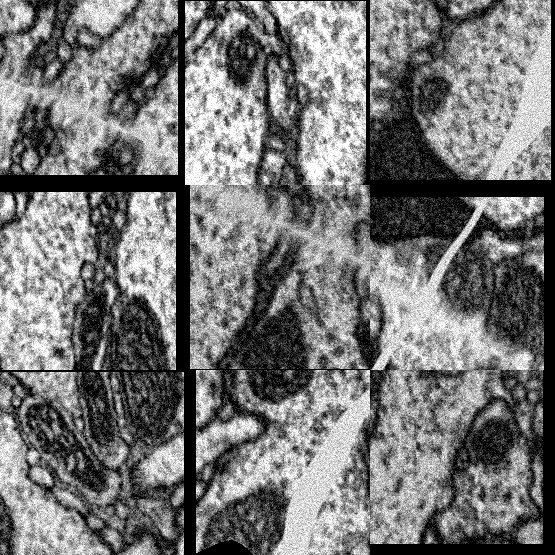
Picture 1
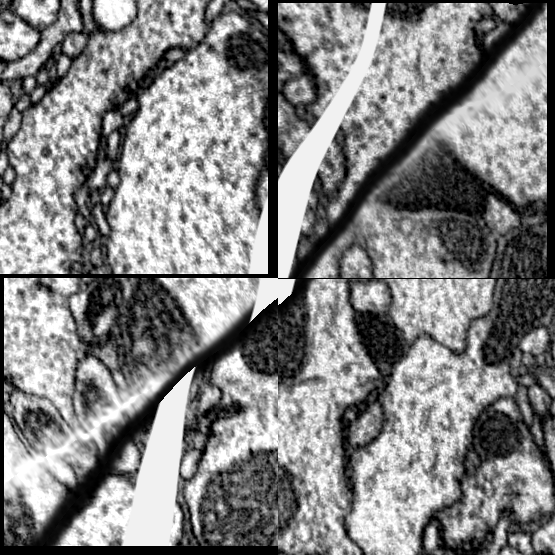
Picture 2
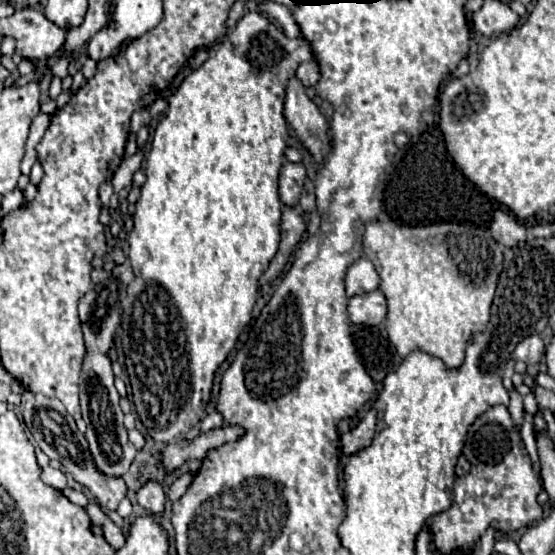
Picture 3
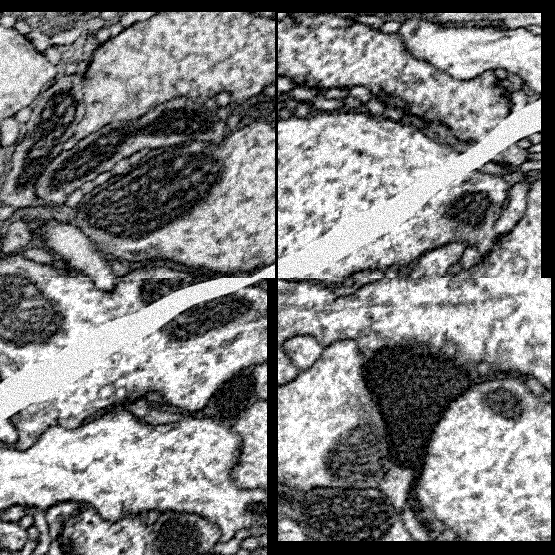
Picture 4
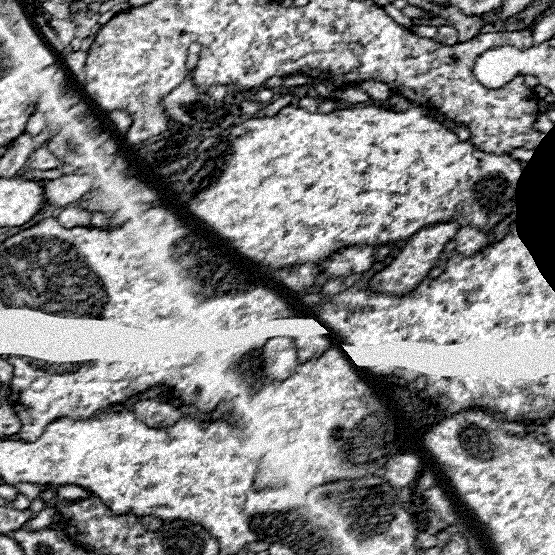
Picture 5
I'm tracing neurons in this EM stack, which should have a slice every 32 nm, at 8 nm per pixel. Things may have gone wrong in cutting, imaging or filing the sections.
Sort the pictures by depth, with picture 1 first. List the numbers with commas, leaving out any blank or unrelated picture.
1, 4, 3, 2, 5

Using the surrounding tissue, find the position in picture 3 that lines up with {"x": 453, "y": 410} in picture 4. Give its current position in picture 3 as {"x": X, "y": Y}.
{"x": 456, "y": 157}

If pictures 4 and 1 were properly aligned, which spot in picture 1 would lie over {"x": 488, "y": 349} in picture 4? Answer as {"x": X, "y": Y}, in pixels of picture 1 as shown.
{"x": 384, "y": 86}

